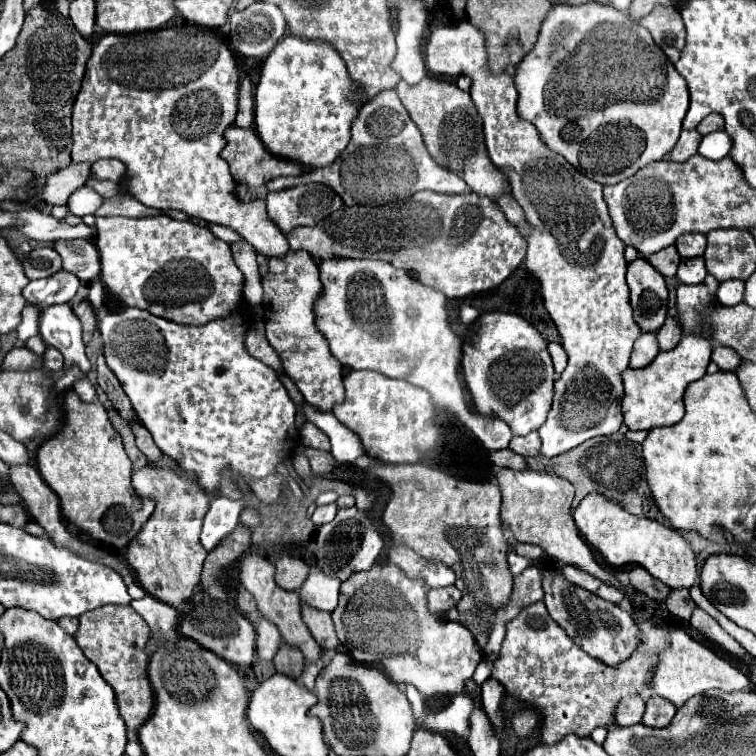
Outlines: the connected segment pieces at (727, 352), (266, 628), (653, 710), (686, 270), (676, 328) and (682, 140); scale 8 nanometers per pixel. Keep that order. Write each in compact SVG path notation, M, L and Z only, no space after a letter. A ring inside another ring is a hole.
M717 345L717 347L713 347L711 361L713 361L713 363L717 363L717 367L719 367L719 369L723 369L723 371L735 371L735 369L737 369L737 365L741 363L741 357L739 357L731 347Z
M259 617L259 623L257 623L257 655L259 655L259 659L271 661L273 655L277 653L279 645L281 645L281 635L277 631L277 625L265 617Z
M649 699L641 723L647 727L655 727L655 729L667 727L671 723L671 719L675 717L675 711L677 709L673 707L673 703L665 703L661 699Z
M693 257L693 259L681 259L681 265L677 269L677 279L685 285L699 285L707 277L705 259Z
M667 317L663 327L657 331L657 339L659 339L659 347L661 351L667 351L671 349L673 345L677 345L683 337L683 329L681 329L681 323L673 317Z
M695 129L693 131L681 131L681 137L679 137L677 145L669 153L669 159L677 161L677 163L687 161L691 155L697 153L699 143L701 143L701 135Z

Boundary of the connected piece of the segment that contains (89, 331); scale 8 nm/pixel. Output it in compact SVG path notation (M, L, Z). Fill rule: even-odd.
M81 301L81 303L73 305L73 311L75 311L75 315L79 317L79 321L83 325L83 343L89 343L91 337L93 337L95 325L97 325L95 311L93 311L93 307L87 301Z

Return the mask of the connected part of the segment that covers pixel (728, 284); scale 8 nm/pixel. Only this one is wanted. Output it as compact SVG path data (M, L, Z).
M723 281L717 291L717 301L721 305L737 305L743 301L743 281Z

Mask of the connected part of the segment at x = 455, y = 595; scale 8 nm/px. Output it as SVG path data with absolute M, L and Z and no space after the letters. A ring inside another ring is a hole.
M453 585L441 589L429 589L427 599L429 599L429 609L433 613L443 613L457 607L457 603L461 601L461 591Z

